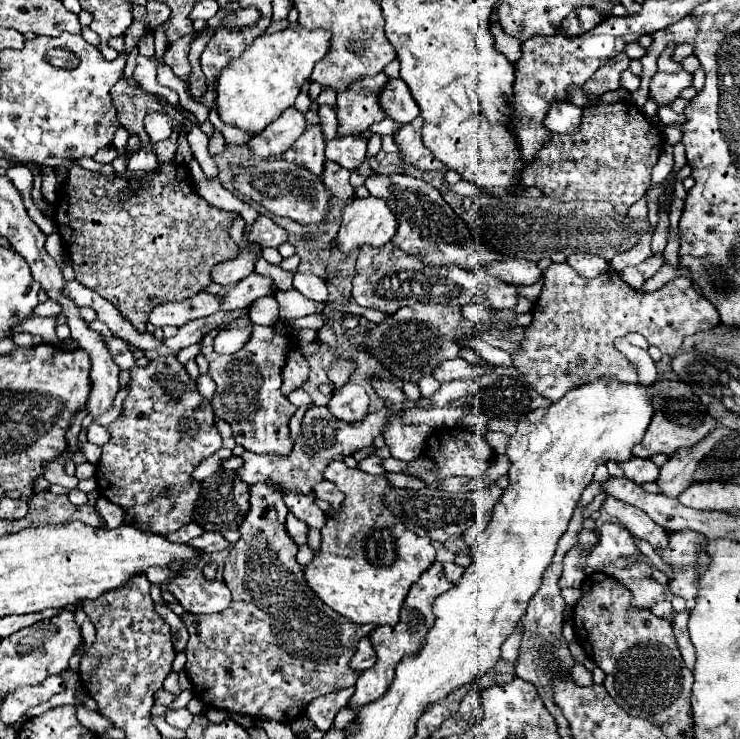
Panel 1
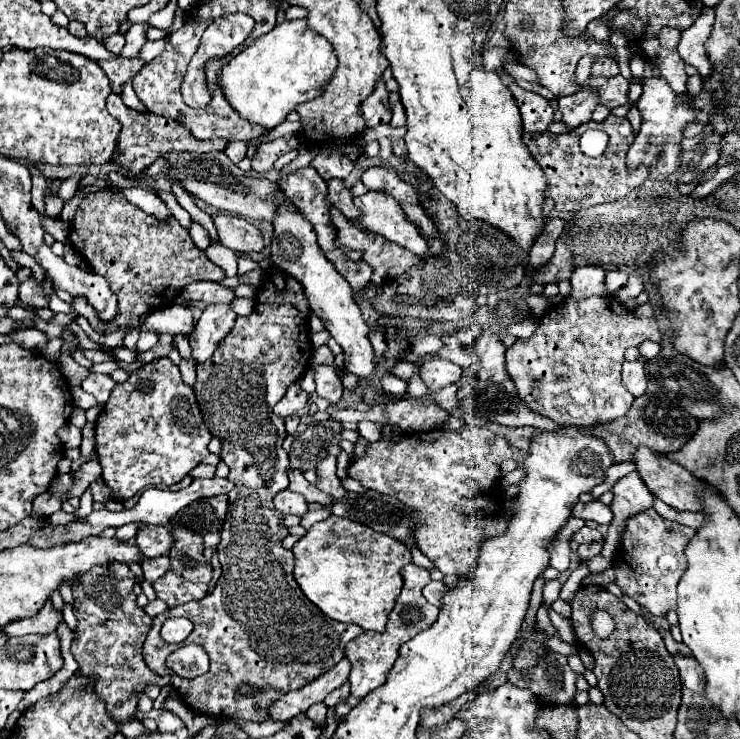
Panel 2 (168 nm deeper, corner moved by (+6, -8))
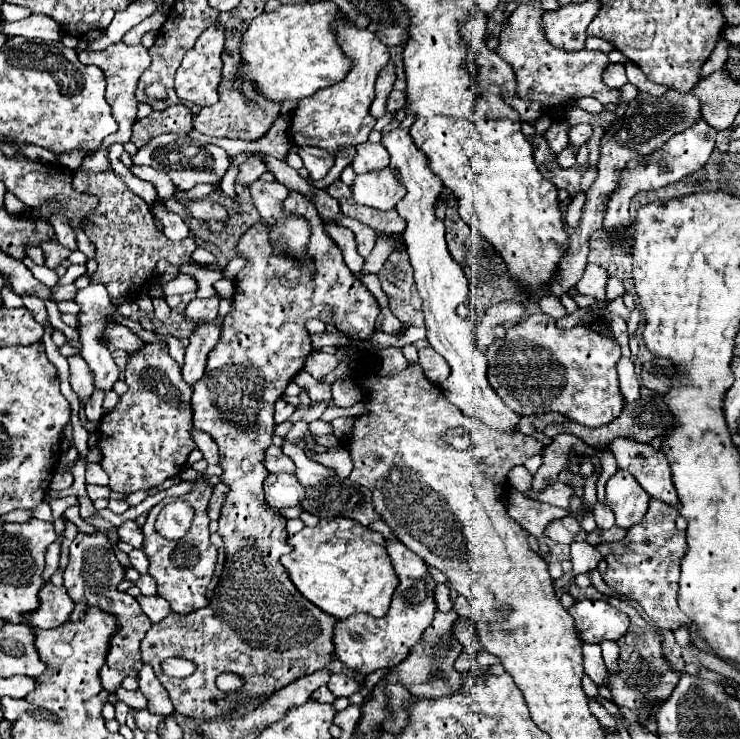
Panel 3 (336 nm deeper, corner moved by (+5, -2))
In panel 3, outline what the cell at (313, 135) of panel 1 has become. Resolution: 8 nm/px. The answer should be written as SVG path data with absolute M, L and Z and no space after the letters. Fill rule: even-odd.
M290 191L286 199L286 211L290 213L304 213L312 225L312 237L308 245L310 261L290 261L290 257L278 257L272 253L272 245L266 237L266 225L258 223L250 227L238 243L238 253L248 259L248 265L236 275L236 295L234 295L234 309L224 319L224 329L220 343L210 351L206 373L200 381L194 383L192 393L192 409L194 409L194 425L200 431L206 431L212 435L212 439L220 447L220 467L222 475L220 481L230 487L222 515L220 515L220 527L218 535L224 541L224 569L222 577L214 589L214 595L210 599L210 605L192 611L190 615L170 613L158 623L152 623L148 633L142 639L142 663L150 665L160 679L160 683L166 687L170 701L174 705L174 711L186 717L194 719L214 719L220 715L230 715L242 703L252 699L264 699L270 693L282 689L284 685L296 681L298 677L310 675L318 671L320 667L326 667L332 663L334 655L334 627L340 619L324 613L316 605L312 605L302 593L294 587L294 583L288 577L286 567L280 563L280 557L290 551L288 545L288 533L286 533L286 517L280 515L280 511L272 509L264 499L262 483L268 477L268 469L264 467L264 453L272 445L274 439L274 401L284 393L284 387L288 385L298 371L304 369L306 357L312 351L310 333L306 331L306 321L312 317L324 321L326 324L338 325L338 329L348 335L350 339L358 339L365 336L370 338L374 333L374 323L378 317L378 305L368 287L356 277L348 265L344 263L342 249L330 239L330 235L324 229L324 221L318 215L316 205L310 201L310 197ZM356 327L356 337L352 338L352 331ZM363 334L363 335L362 335ZM158 655L188 655L196 663L196 671L190 677L174 679L162 673ZM224 671L238 673L246 677L246 689L240 693L224 693L216 687L216 677Z

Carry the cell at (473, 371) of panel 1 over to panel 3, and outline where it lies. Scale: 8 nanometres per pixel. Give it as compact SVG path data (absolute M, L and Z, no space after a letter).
M432 347L420 349L420 351L418 351L418 359L420 359L420 365L422 365L422 369L424 369L424 375L426 375L432 383L440 385L440 383L444 383L446 377L450 375L448 363L446 363Z

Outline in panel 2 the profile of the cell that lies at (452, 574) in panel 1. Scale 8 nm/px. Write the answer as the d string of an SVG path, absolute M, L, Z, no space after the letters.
M431 581L425 589L423 589L423 595L425 595L425 599L429 601L429 603L433 603L433 605L437 605L439 609L443 607L443 595L447 593L447 587L445 587L445 583L443 581Z

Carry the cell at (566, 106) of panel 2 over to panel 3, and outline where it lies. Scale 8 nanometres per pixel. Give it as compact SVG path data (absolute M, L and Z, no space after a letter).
M566 119L554 121L552 127L546 131L544 137L548 139L548 145L554 153L560 153L568 145L568 131L570 131L570 123Z

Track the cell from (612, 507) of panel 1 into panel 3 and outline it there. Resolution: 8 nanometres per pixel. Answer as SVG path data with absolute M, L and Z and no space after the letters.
M556 481L552 483L550 487L546 487L542 493L536 493L536 495L530 495L532 499L540 499L540 501L546 501L550 505L558 505L558 507L570 507L570 499L572 499L574 491L570 485L562 483L562 481Z

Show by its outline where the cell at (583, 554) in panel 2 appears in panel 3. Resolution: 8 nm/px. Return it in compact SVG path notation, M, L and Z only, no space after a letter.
M614 525L609 529L602 529L601 538L602 543L611 543L614 541L620 541L626 536L627 530Z

